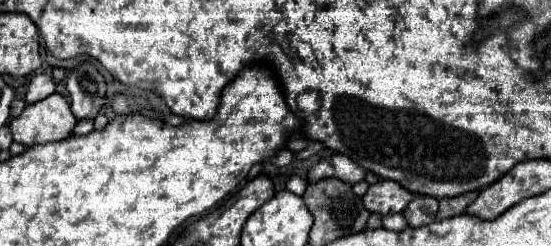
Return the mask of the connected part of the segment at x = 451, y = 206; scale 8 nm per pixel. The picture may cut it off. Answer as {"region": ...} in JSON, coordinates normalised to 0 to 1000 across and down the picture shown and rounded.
{"region":[[[849,780],[849,789],[838,789],[838,797],[828,797],[828,805],[806,805],[799,813],[799,854],[791,870],[791,894],[806,894],[806,886],[820,886],[820,878],[831,878],[831,870],[842,870],[846,837],[868,797],[868,780]]]}

